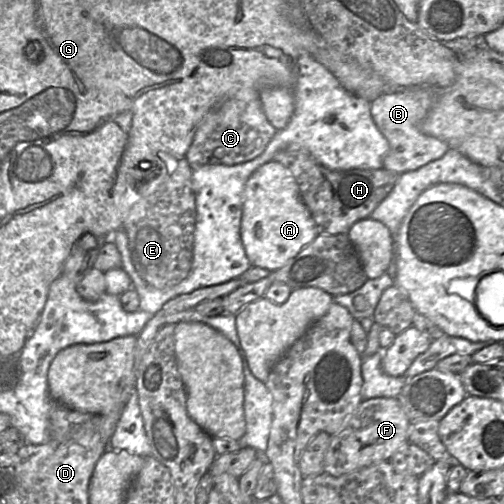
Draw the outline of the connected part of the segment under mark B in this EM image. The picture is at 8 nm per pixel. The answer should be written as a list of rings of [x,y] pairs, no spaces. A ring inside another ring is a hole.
[[[417,86],[383,94],[370,103],[371,117],[389,144],[383,168],[402,174],[441,158],[450,146],[443,140],[422,132],[421,123],[432,108],[438,89]]]

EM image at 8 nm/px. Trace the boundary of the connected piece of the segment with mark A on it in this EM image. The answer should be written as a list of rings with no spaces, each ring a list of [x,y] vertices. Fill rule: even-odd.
[[[272,160],[260,166],[244,190],[240,236],[252,266],[270,272],[280,269],[318,235],[316,223],[303,202],[291,172]]]

